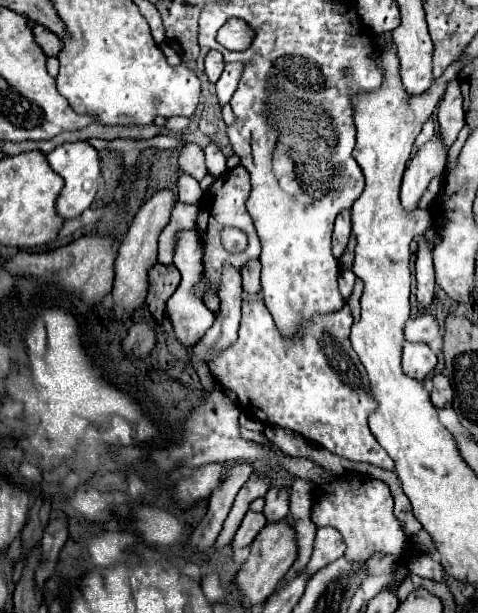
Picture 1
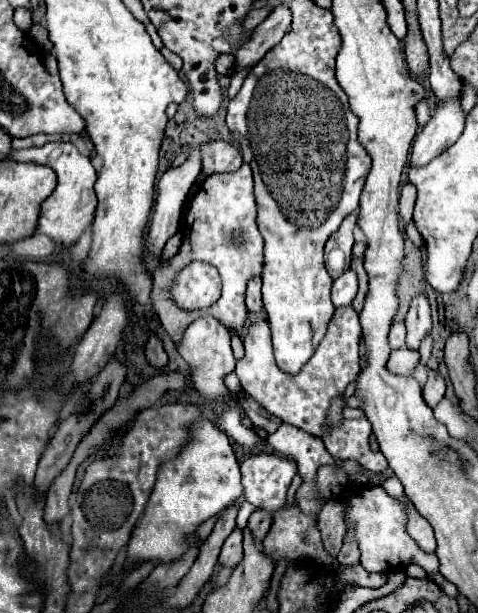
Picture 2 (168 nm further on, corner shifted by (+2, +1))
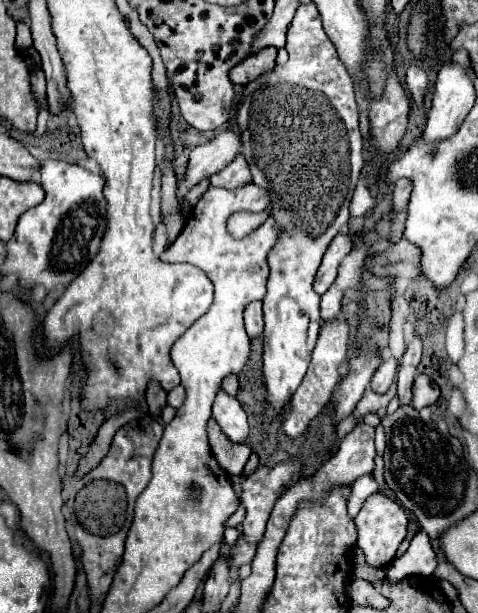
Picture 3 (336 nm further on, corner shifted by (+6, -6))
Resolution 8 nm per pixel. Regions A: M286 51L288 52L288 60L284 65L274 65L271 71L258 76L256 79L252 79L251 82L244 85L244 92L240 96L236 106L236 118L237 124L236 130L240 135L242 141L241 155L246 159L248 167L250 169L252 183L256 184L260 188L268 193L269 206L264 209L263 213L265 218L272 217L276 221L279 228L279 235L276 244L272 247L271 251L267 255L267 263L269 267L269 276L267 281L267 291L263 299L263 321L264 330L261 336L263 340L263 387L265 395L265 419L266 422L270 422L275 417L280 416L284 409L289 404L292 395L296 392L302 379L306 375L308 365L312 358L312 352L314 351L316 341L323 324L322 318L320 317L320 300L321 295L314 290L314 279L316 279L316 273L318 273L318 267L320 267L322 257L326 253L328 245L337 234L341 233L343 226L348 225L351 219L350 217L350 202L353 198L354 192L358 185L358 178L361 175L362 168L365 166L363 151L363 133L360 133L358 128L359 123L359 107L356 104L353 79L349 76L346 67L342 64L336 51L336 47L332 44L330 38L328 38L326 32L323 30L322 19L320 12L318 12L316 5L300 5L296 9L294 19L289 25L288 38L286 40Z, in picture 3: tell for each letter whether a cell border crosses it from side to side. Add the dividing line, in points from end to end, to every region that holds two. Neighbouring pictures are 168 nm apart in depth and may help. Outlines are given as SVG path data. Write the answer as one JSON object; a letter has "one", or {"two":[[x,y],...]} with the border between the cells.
{"A":"one"}

